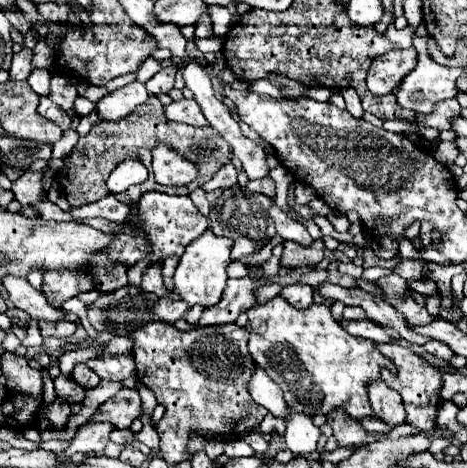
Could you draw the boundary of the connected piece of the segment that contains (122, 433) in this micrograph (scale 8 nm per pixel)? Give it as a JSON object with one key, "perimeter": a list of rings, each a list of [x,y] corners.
{"perimeter":[[[129,428],[127,429],[115,429],[112,431],[112,435],[110,435],[110,439],[112,441],[116,441],[118,444],[126,445],[127,443],[132,443],[135,440],[135,433],[131,431]]]}

